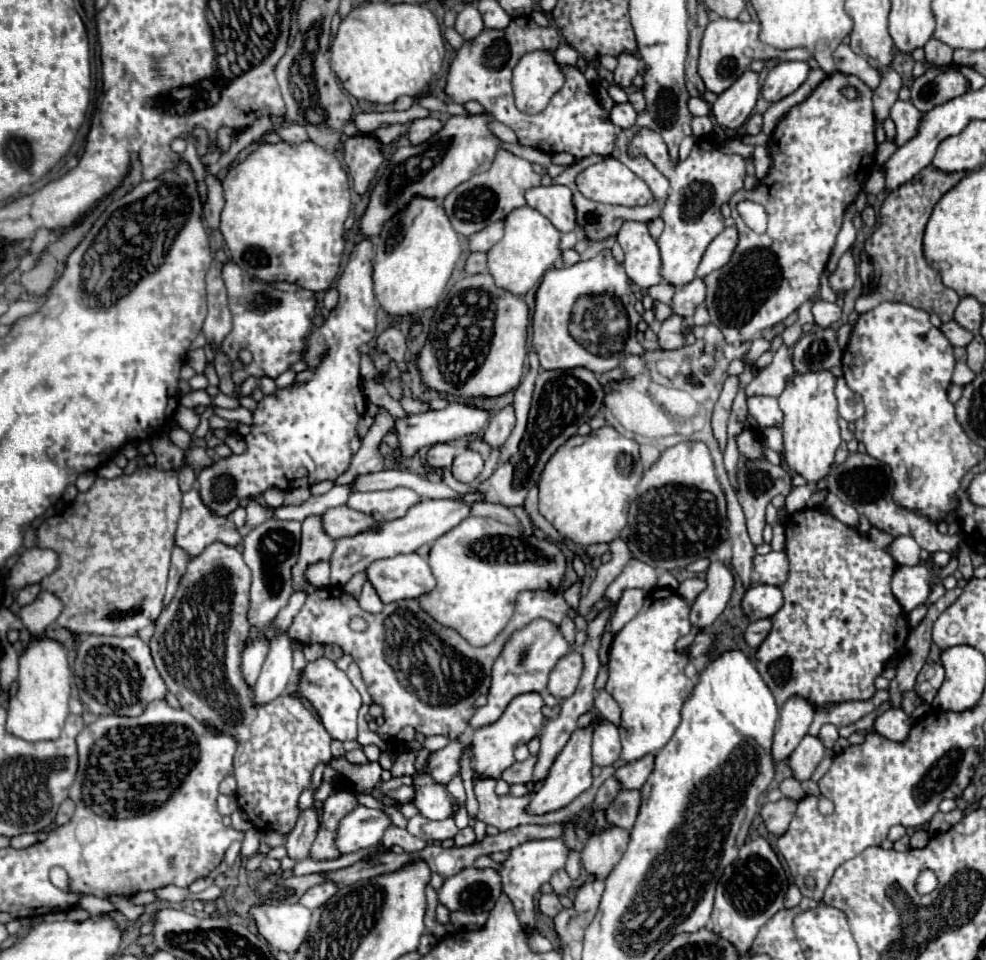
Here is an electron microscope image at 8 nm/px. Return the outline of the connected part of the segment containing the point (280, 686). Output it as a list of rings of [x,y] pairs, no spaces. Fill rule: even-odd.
[[[269,631],[269,655],[265,659],[259,681],[255,683],[255,703],[267,703],[285,693],[289,679],[293,677],[293,649],[289,633],[273,635]]]

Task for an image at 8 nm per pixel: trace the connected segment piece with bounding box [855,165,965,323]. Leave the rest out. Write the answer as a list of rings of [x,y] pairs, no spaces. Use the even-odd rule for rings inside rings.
[[[929,165],[923,171],[919,171],[909,183],[903,183],[899,189],[895,189],[887,195],[887,199],[883,201],[881,211],[879,211],[879,215],[881,215],[879,223],[877,223],[871,239],[865,241],[865,253],[869,257],[875,273],[871,279],[869,295],[863,295],[855,305],[857,313],[865,313],[885,301],[899,301],[899,303],[907,303],[917,309],[923,309],[927,313],[937,313],[943,323],[953,319],[955,307],[959,303],[959,295],[953,289],[945,287],[941,281],[941,275],[937,271],[933,271],[929,267],[929,263],[925,261],[923,233],[925,233],[925,225],[931,217],[935,203],[951,187],[955,187],[963,177],[965,177],[965,173],[945,175]]]

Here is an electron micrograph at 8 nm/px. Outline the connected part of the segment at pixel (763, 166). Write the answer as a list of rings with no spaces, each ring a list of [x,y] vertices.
[[[755,147],[753,151],[753,163],[755,163],[755,175],[761,179],[767,175],[769,167],[771,167],[771,159],[769,159],[769,151],[767,147]]]

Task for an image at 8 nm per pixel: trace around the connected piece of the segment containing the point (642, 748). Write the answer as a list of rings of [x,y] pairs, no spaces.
[[[655,587],[653,591],[649,591],[643,609],[615,635],[609,649],[609,679],[607,679],[605,691],[621,707],[621,725],[619,725],[621,761],[631,763],[645,755],[655,755],[657,751],[661,751],[663,745],[667,745],[667,741],[675,733],[681,719],[679,715],[681,705],[693,689],[693,681],[683,675],[683,667],[687,665],[687,659],[675,651],[675,643],[679,637],[685,637],[689,631],[691,631],[691,623],[689,623],[687,601],[669,589]]]

